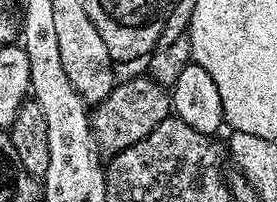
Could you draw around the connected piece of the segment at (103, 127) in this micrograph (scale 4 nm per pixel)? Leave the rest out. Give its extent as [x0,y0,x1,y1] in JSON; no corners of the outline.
[91,77,173,157]

